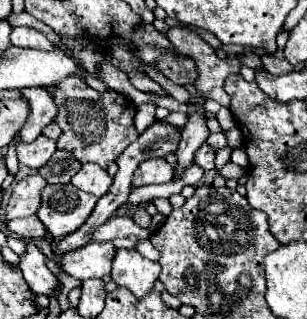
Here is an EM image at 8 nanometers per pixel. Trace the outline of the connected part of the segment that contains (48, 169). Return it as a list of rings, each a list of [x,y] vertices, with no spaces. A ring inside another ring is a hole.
[[[56,150],[52,158],[38,170],[48,184],[68,184],[76,172],[80,172],[82,164],[68,152]]]

